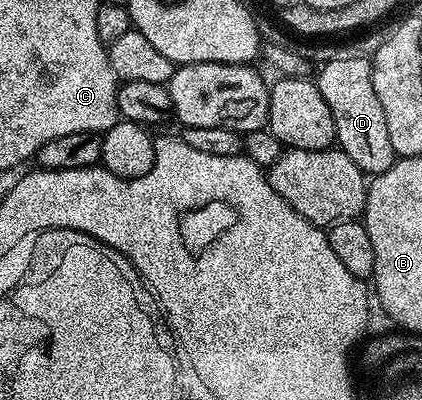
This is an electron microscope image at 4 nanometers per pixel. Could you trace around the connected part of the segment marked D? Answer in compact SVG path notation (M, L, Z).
M366 57L364 58L331 58L319 70L319 78L317 77L317 85L321 96L325 96L325 104L329 104L329 112L333 112L333 124L335 125L335 140L338 149L345 152L345 156L349 156L349 160L353 160L353 164L357 164L357 168L363 170L364 175L374 176L385 172L397 160L395 149L393 148L393 140L389 140L389 128L385 124L385 111L381 109L381 100L377 100L377 91L373 88L373 76L371 75L371 63Z

